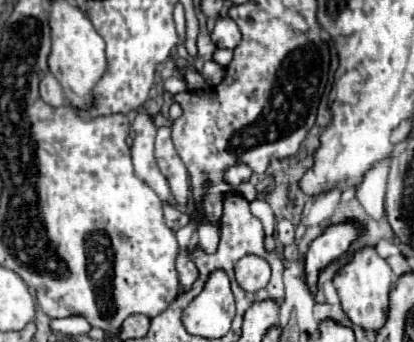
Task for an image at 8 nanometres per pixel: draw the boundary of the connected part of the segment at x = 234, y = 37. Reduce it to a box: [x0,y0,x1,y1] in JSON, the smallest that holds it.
[211,17,241,49]

